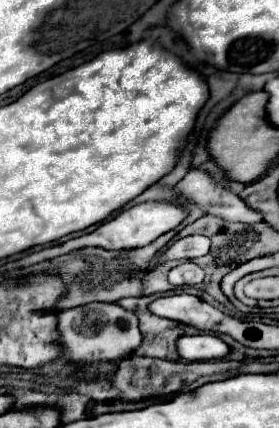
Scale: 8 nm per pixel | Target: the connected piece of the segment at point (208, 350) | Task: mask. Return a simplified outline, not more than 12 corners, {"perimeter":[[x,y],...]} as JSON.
{"perimeter":[[213,334],[181,336],[183,360],[219,360],[187,356],[227,356],[229,346]]}

